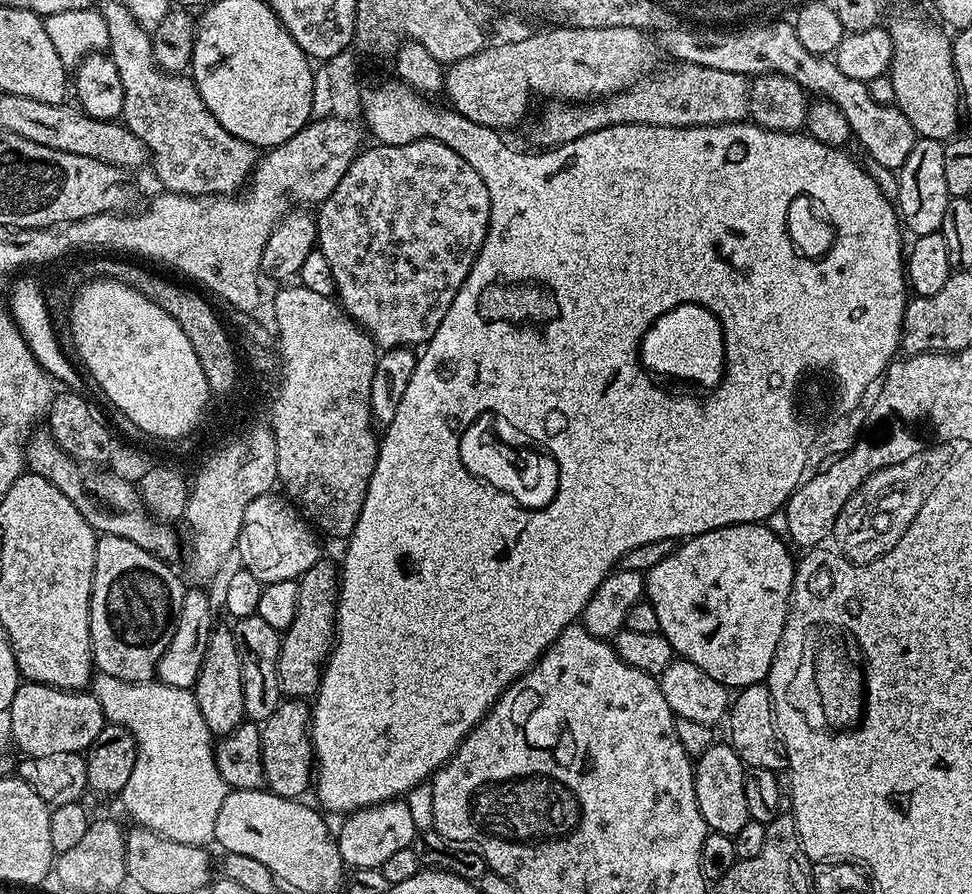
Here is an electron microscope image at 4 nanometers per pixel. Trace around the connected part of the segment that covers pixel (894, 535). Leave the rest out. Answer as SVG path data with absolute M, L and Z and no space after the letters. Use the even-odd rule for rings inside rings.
M936 442L915 452L906 462L880 468L848 499L846 506L836 515L836 525L831 539L836 540L834 550L850 562L850 566L866 566L886 554L902 538L902 534L914 522L916 506L930 480L920 480L924 464L934 466L934 460L944 462L942 450L948 450L948 442Z

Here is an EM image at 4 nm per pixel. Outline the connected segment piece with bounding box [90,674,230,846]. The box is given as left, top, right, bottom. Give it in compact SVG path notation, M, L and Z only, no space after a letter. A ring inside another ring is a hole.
M93 675L90 691L98 698L104 711L104 719L109 724L117 724L136 739L136 761L134 771L126 781L122 793L124 808L133 816L135 823L142 828L157 832L166 840L183 844L207 845L214 837L214 822L218 822L218 810L230 791L228 784L216 765L216 750L212 731L202 719L198 710L196 693L190 688L166 686L159 682L122 682L122 678Z

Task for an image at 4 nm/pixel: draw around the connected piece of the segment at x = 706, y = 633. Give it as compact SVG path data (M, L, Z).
M764 522L759 524L731 524L725 528L711 528L709 532L689 536L683 542L677 543L673 547L672 553L666 558L662 558L662 562L658 562L644 576L647 603L654 606L654 610L658 614L659 633L669 640L673 653L679 659L689 660L694 666L700 667L710 678L716 679L718 683L729 690L739 690L751 684L767 681L768 671L774 662L774 654L778 650L778 642L782 638L782 630L786 626L788 604L792 600L792 583L796 577L797 561L794 556L792 560L791 550L793 551L786 543L785 537L770 530Z

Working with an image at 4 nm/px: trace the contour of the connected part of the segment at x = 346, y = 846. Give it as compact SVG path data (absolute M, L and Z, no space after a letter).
M403 799L385 800L383 804L372 804L369 808L359 808L357 812L349 812L343 817L344 825L336 836L336 845L342 854L345 865L354 868L379 868L386 858L390 858L398 850L412 847L412 839L416 836L418 825L416 816Z

